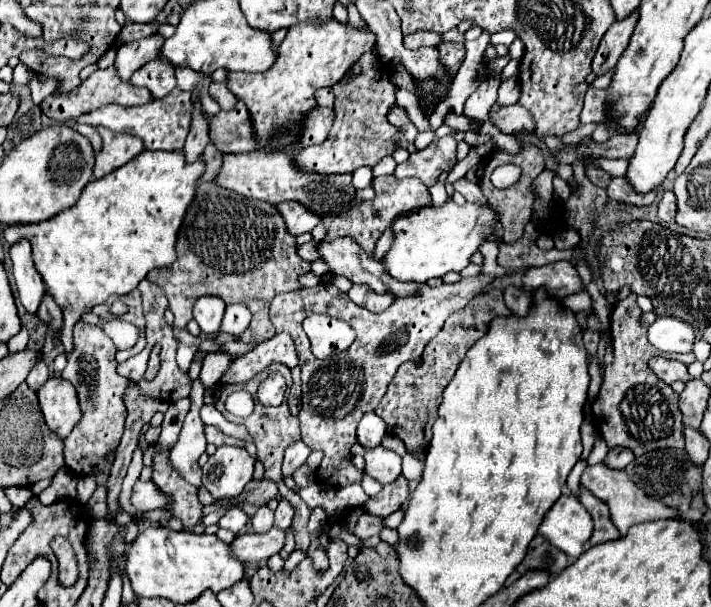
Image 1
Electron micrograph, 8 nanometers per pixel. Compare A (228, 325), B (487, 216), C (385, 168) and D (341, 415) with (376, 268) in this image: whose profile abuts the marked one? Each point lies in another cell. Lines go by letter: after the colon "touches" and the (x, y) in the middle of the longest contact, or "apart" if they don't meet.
A: apart
B: touches (394, 277)
C: apart
D: touches (409, 294)

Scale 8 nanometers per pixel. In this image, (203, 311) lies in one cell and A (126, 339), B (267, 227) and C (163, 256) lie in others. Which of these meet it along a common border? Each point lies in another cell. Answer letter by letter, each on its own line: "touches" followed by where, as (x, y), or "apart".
A: apart
B: touches (206, 294)
C: apart

